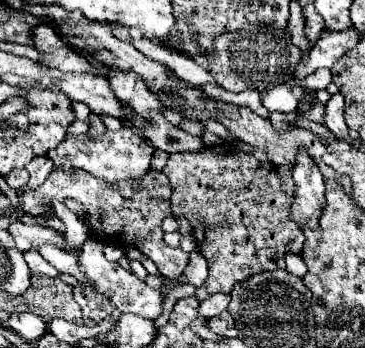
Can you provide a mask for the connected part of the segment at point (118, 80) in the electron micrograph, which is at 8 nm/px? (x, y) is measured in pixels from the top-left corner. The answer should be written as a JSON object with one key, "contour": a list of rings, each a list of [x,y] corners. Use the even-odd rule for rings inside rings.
{"contour":[[[109,67],[105,73],[109,79],[115,95],[119,101],[123,101],[127,107],[137,111],[143,117],[151,117],[153,111],[163,111],[161,101],[155,97],[155,93],[147,87],[147,83],[135,73],[135,71],[121,71],[115,67]]]}

